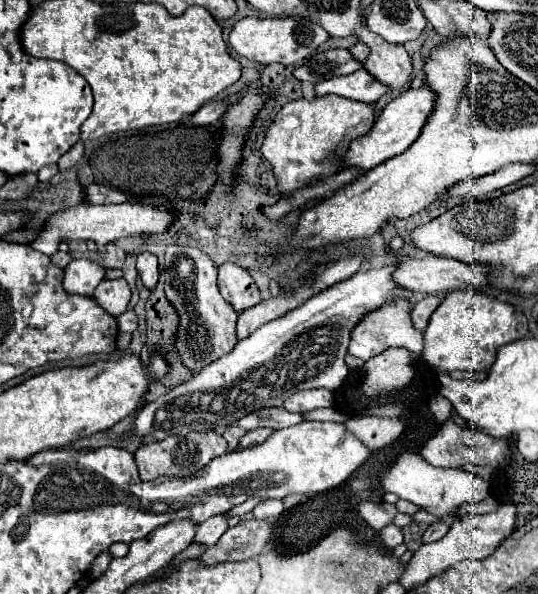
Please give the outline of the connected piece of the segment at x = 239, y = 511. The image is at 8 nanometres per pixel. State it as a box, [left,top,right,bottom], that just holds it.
[224,499,262,519]

